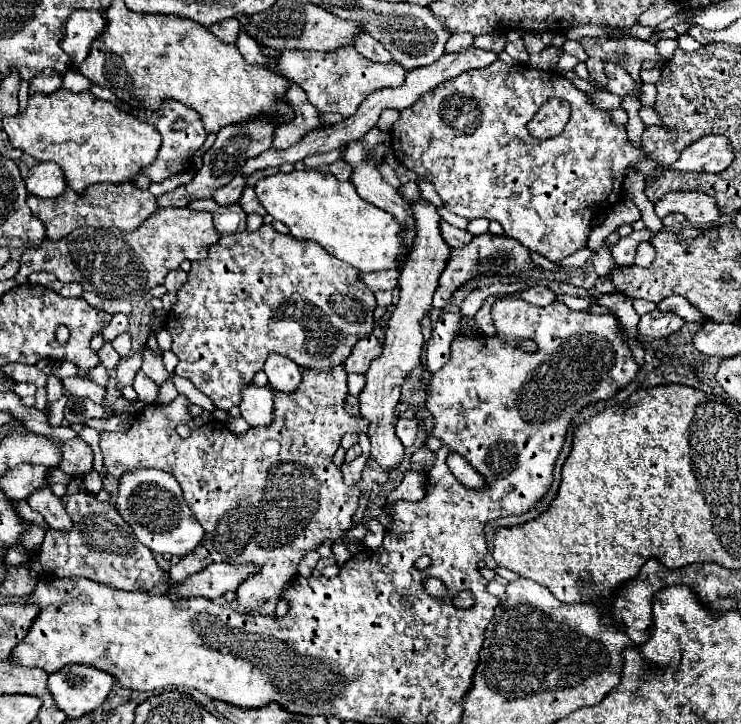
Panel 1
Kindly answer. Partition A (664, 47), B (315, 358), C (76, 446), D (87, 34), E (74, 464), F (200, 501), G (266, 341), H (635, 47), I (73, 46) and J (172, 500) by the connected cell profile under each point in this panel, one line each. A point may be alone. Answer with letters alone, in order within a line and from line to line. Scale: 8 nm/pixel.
A
B G
C E
D I
F
H
J

